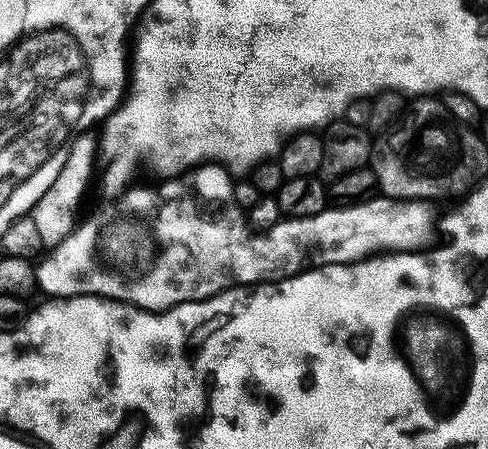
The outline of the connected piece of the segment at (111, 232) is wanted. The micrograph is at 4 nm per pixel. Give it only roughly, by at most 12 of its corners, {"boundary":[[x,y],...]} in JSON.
{"boundary":[[214,164],[124,189],[38,259],[158,312],[432,245],[377,196],[253,232]]}

